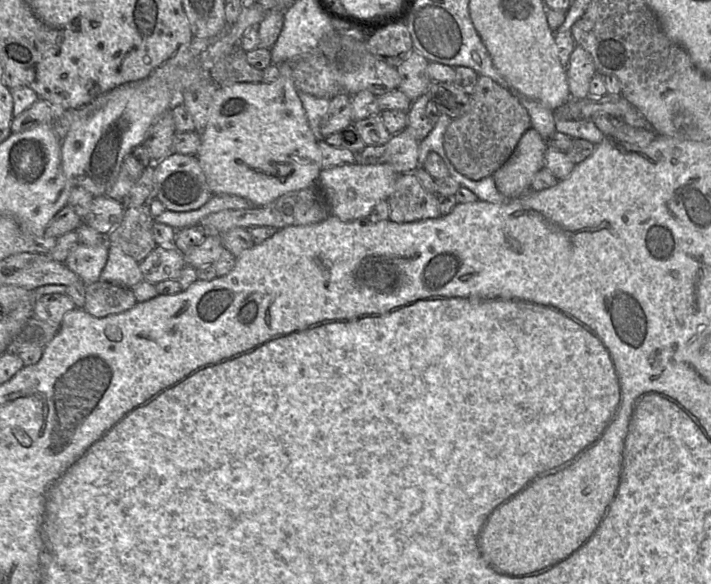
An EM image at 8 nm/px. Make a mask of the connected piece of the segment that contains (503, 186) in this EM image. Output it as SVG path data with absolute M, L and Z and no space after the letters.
M533 128L523 133L507 161L493 174L496 189L509 200L531 190L534 175L544 168L546 140Z

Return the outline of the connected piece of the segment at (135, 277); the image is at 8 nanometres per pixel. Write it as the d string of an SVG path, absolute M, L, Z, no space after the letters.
M108 245L108 260L99 281L119 284L128 288L132 288L142 282L143 275L139 263L126 255L118 246Z

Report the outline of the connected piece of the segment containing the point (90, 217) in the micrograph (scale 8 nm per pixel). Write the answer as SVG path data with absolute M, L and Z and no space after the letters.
M108 196L96 197L92 201L90 212L83 218L82 223L108 236L121 223L125 209L123 202Z

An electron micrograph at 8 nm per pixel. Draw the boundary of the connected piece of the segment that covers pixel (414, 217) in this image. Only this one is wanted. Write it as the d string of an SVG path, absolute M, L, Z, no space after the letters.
M401 173L387 199L389 220L406 223L440 216L437 195L427 191L413 173Z

